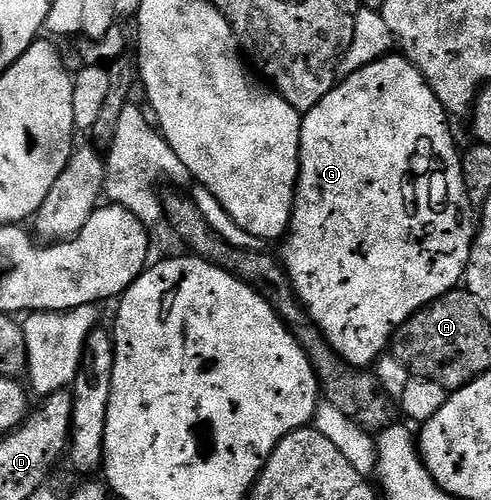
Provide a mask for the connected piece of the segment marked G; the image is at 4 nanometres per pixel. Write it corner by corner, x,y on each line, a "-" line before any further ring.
393,52
375,60
354,74
346,74
338,81
315,108
311,108
301,119
301,167
297,173
297,191
293,197
293,215
289,229
283,239
280,261
289,276
289,283
297,298
305,306
314,326
318,326
323,336
348,366
354,368
372,367
372,362
381,353
390,349
393,333
413,314
418,314
424,306
430,306
437,298
442,298
448,290
456,290
462,285
465,269
471,256
475,237
475,210
469,205
465,195
461,157
453,130
449,127
450,115
445,113
443,104
431,92
427,80
400,53

